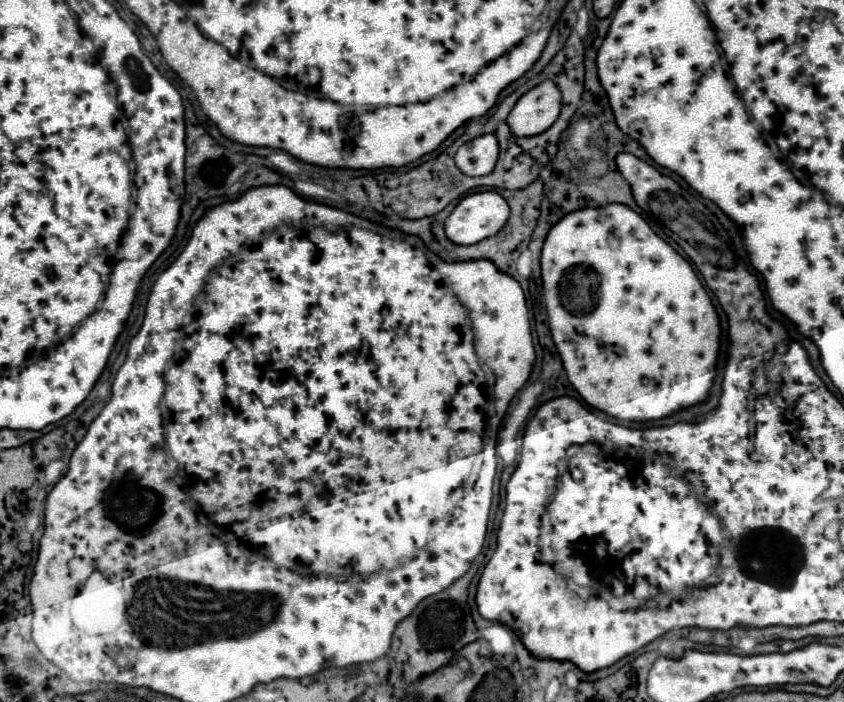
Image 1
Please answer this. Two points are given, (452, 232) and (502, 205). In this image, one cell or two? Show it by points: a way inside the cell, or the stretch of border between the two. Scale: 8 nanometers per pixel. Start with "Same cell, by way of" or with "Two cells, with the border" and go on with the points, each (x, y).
Same cell, by way of (453, 229)

